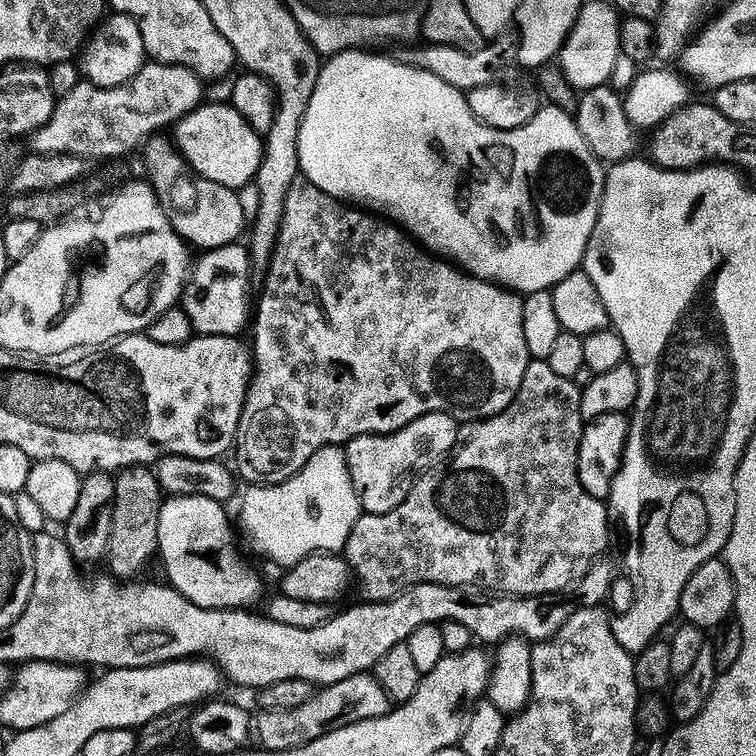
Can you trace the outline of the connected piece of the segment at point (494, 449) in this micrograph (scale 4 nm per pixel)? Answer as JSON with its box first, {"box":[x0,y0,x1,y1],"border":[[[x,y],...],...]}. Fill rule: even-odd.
{"box":[342,359,608,602],"border":[[[529,359],[526,366],[526,374],[514,394],[514,398],[501,412],[493,416],[483,418],[472,418],[461,423],[458,428],[458,439],[456,445],[443,456],[437,464],[431,464],[429,468],[417,476],[412,483],[412,488],[406,494],[406,498],[394,510],[386,510],[382,514],[364,512],[354,522],[350,534],[346,538],[342,549],[342,555],[352,568],[352,575],[360,580],[360,592],[365,601],[375,602],[378,600],[391,600],[393,596],[404,591],[405,588],[413,588],[416,584],[449,584],[455,588],[465,586],[479,586],[484,590],[491,590],[496,594],[507,594],[510,596],[547,596],[549,594],[560,594],[569,586],[582,579],[592,561],[598,556],[605,555],[608,549],[608,515],[607,503],[594,494],[586,494],[582,482],[578,482],[578,442],[582,438],[582,430],[586,421],[580,413],[580,388],[575,379],[567,380],[562,374],[554,374],[550,370],[547,360]],[[458,460],[466,460],[466,466],[456,466]],[[550,484],[554,484],[554,502],[552,506],[546,506],[546,510],[538,506],[542,496],[548,500]]]}

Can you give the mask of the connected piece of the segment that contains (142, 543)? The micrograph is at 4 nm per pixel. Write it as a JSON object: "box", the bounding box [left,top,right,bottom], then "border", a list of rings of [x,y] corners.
{"box":[107,465,162,580],"border":[[[147,465],[119,469],[115,475],[115,494],[112,499],[110,538],[108,539],[107,571],[120,580],[133,579],[157,553],[158,510],[162,503],[162,491],[155,471]]]}

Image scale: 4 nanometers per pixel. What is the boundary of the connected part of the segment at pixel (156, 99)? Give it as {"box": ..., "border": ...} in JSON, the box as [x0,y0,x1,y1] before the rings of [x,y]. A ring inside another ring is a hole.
{"box":[31,61,203,158],"border":[[[145,61],[129,83],[114,88],[99,88],[81,82],[70,94],[53,103],[52,113],[41,128],[31,133],[33,153],[42,155],[72,154],[85,158],[104,156],[120,158],[147,139],[153,132],[176,121],[199,107],[203,81],[192,68],[162,61]]]}

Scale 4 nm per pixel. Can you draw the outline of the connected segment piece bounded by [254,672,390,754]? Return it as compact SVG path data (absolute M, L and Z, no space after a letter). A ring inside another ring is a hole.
M359 672L342 682L323 685L313 691L302 706L280 710L260 710L254 716L254 740L257 745L275 754L278 750L290 750L350 722L362 722L366 718L378 718L390 707L388 691L368 672Z

